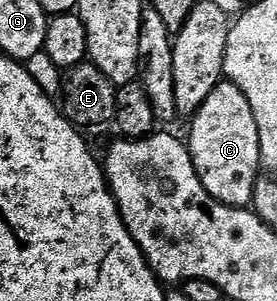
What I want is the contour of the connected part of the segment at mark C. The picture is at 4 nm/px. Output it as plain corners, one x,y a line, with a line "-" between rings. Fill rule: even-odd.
226,80
220,82
190,122
191,135
185,141
205,192
223,206
250,207
255,181
261,176
261,159
257,120
253,120
241,88

